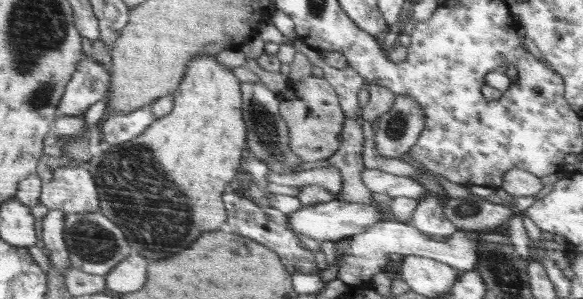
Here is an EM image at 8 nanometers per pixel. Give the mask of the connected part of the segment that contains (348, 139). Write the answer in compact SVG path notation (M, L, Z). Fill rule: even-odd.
M345 118L341 146L333 156L325 160L327 166L337 166L341 172L342 189L337 199L345 202L375 203L382 212L382 220L395 219L389 205L376 202L372 199L372 191L363 182L362 172L365 166L362 161L363 143L366 142L364 130L359 120Z

